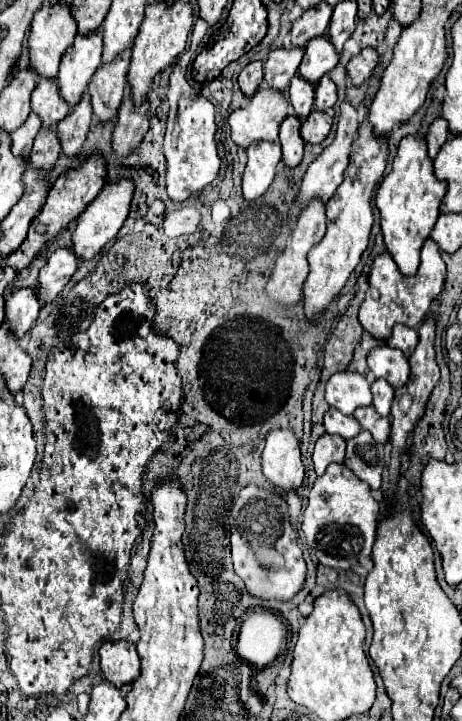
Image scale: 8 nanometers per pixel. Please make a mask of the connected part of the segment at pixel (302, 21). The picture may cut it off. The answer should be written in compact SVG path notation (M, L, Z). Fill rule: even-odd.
M320 2L318 6L306 10L292 26L290 30L290 38L292 38L292 46L296 48L304 48L312 38L324 36L328 32L328 24L330 24L330 16L332 16L332 6L326 2Z

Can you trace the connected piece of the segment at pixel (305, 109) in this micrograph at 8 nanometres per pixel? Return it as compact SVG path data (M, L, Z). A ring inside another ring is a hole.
M294 76L290 82L290 106L294 110L294 114L302 120L312 112L312 104L314 104L314 86L306 80L302 80L300 76Z

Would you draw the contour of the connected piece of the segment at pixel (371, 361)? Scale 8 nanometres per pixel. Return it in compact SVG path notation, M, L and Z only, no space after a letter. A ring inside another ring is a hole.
M388 344L376 346L368 354L368 368L376 378L384 378L392 388L400 388L410 378L408 358Z

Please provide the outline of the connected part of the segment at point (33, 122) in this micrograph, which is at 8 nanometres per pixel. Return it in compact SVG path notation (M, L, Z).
M30 112L28 120L22 124L22 128L12 132L12 152L14 152L14 156L22 156L26 162L30 160L32 142L36 138L36 134L40 132L40 128L42 128L40 118L34 112Z

